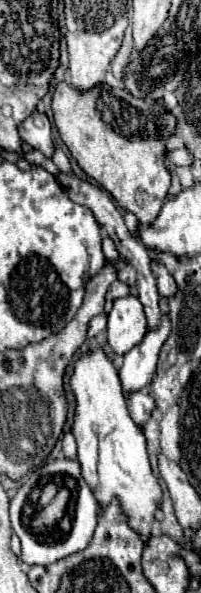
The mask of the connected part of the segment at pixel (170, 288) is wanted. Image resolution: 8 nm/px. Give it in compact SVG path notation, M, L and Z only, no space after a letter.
M152 259L152 263L150 263L150 267L152 267L152 273L156 273L156 281L158 281L158 291L160 291L160 295L162 295L162 297L174 295L178 287L176 287L174 277L168 273L168 269L166 269L162 263L154 261L154 259Z

